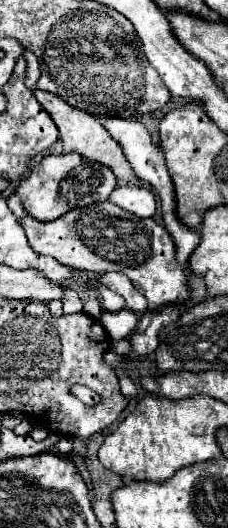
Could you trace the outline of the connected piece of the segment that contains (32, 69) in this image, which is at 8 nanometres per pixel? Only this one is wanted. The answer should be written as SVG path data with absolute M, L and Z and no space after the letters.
M25 50L23 56L27 62L25 84L28 88L34 90L41 74L40 62L38 62L38 58L29 50Z

